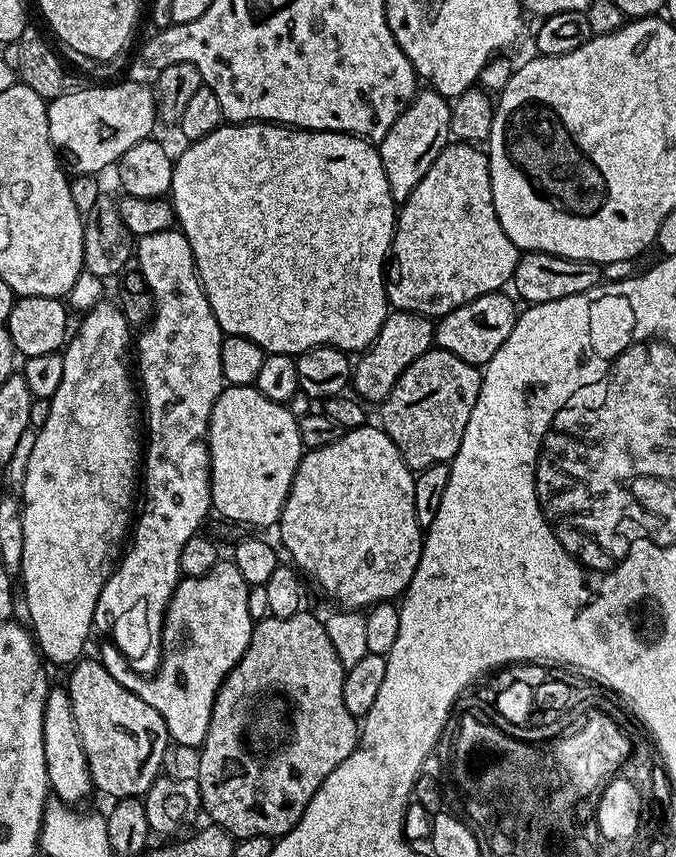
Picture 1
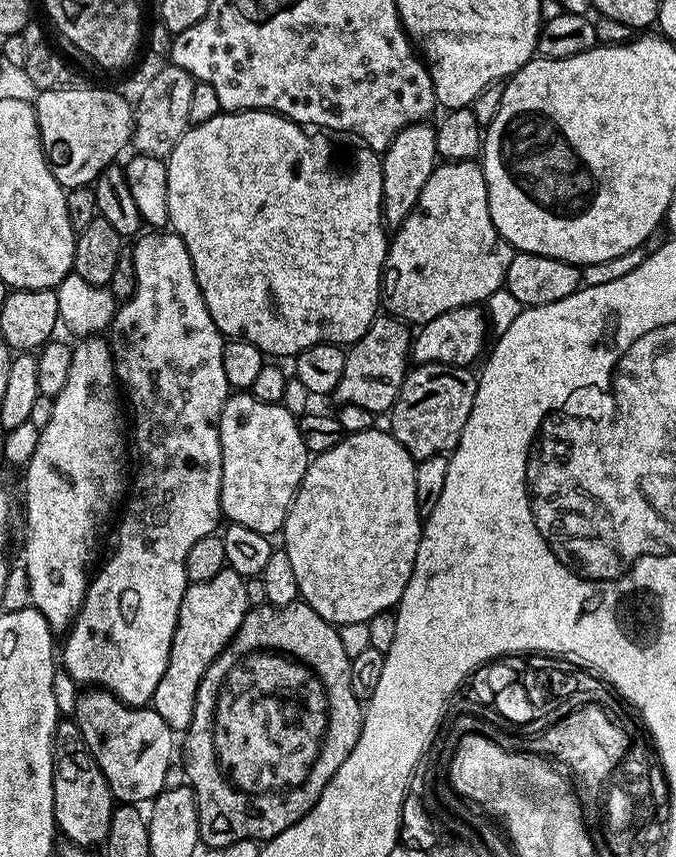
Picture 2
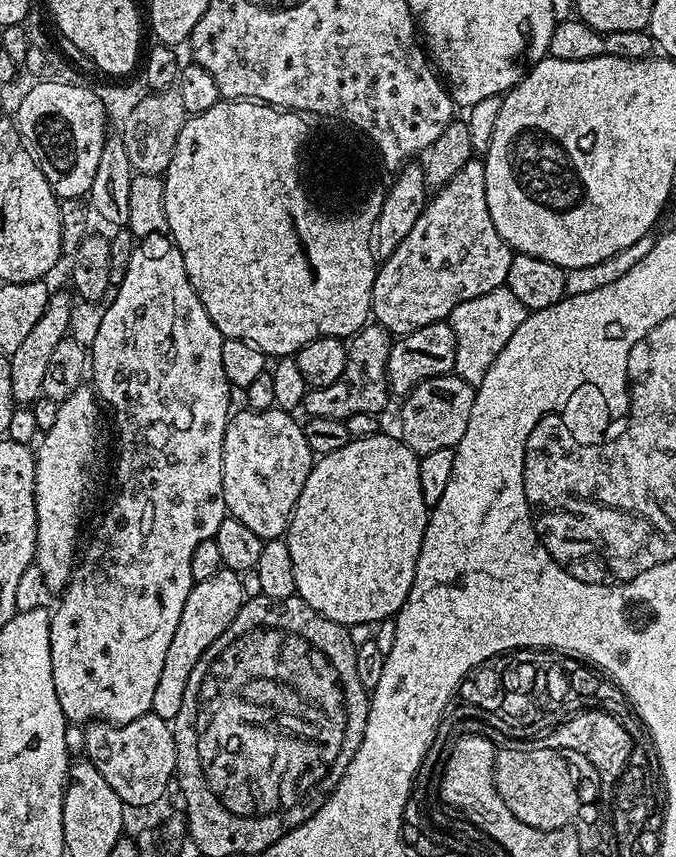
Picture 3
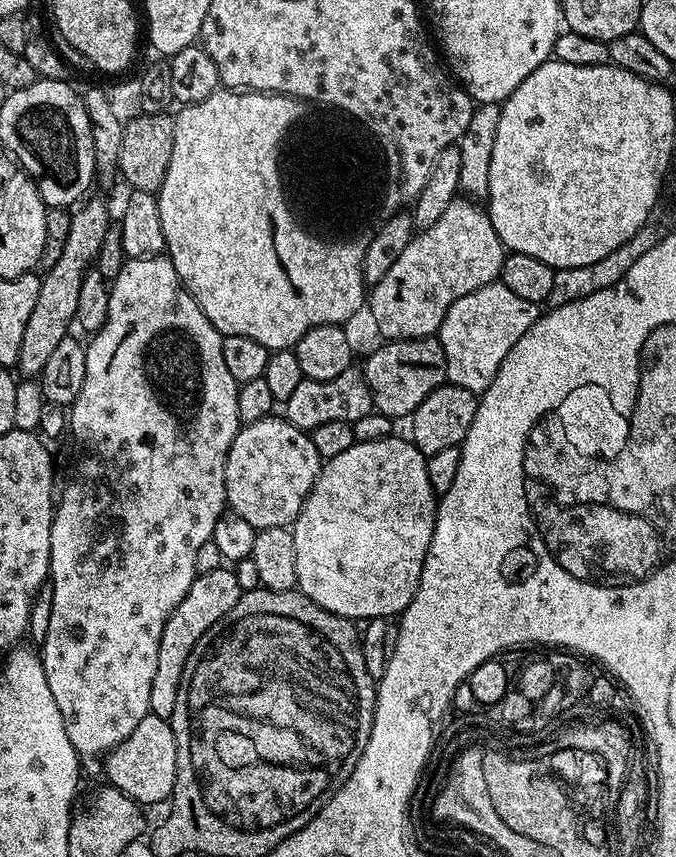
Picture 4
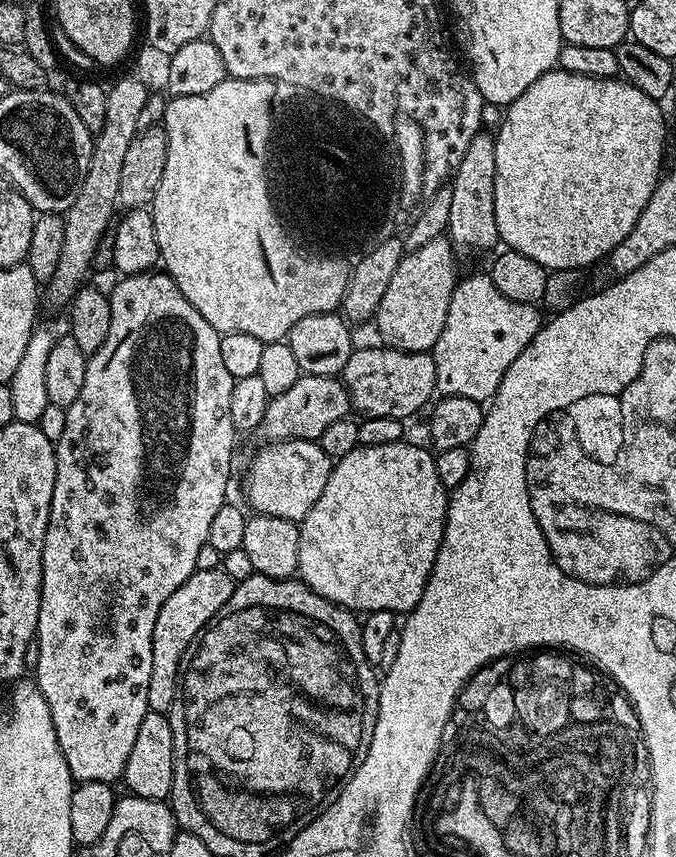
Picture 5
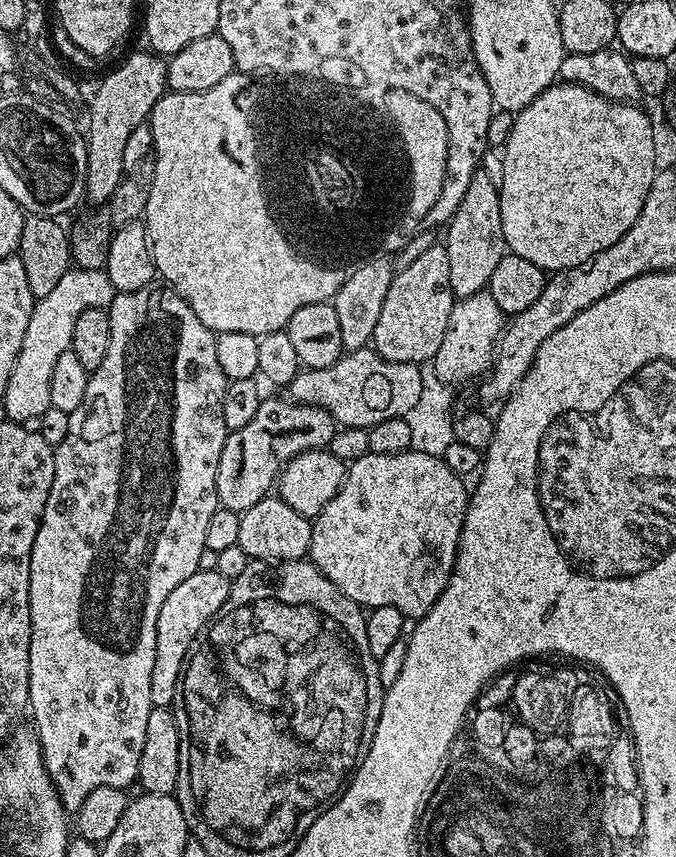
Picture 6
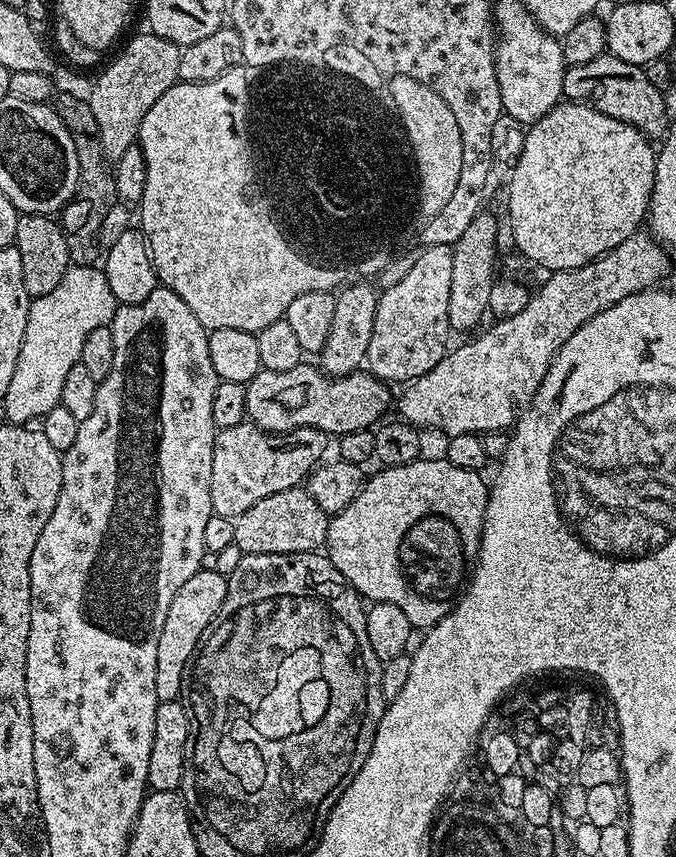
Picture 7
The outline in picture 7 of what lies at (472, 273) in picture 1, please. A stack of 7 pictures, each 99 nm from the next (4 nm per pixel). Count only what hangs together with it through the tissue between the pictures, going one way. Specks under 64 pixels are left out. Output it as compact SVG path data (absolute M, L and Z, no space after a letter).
M430 244L424 253L416 256L414 266L394 286L379 293L378 310L374 314L374 334L370 334L370 350L366 361L367 371L389 385L407 385L417 380L422 374L434 370L440 359L449 351L447 344L450 329L448 311L450 310L450 273L454 258L451 247L447 244Z

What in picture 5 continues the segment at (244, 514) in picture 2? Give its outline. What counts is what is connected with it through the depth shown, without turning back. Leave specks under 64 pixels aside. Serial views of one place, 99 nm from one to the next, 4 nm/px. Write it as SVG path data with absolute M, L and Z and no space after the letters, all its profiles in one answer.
M278 440L263 445L265 448L252 460L248 468L248 500L252 503L251 511L262 516L286 518L297 522L310 514L310 506L318 502L322 490L332 473L333 459L325 454L314 440Z

